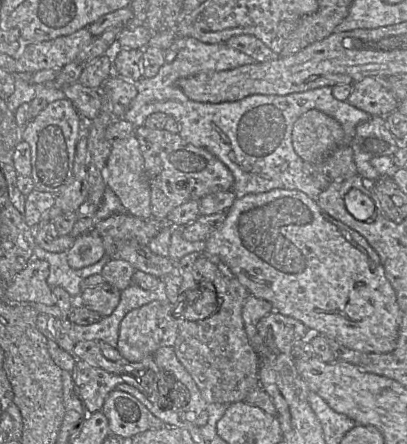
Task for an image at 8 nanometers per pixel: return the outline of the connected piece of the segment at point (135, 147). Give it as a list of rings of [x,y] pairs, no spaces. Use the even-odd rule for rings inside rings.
[[[135,135],[112,144],[105,167],[105,182],[117,195],[128,213],[140,218],[152,217],[151,187],[145,172],[144,158]]]

